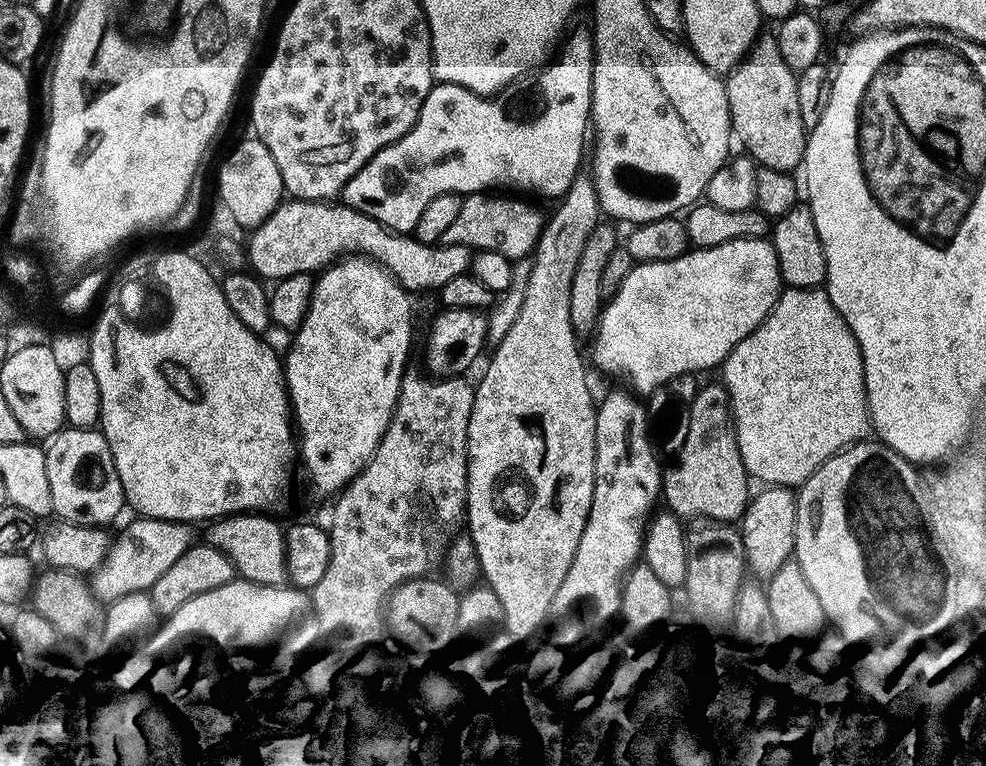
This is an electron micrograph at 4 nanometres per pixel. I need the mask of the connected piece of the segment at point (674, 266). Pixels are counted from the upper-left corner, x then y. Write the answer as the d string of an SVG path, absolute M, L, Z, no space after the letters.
M768 238L758 240L731 240L722 246L696 248L695 250L683 252L678 258L667 260L666 262L637 263L630 270L630 274L626 274L622 286L605 303L600 313L600 322L594 333L594 339L591 341L591 343L593 342L592 356L590 352L591 363L593 360L602 371L609 372L612 376L625 376L633 384L631 387L637 393L644 392L643 394L651 394L663 389L678 374L690 374L691 372L704 374L707 368L719 369L723 365L724 359L734 350L734 346L738 346L738 342L742 342L742 338L750 335L771 314L772 307L776 304L776 299L780 297L781 291L782 281L780 279L778 258L776 257L775 250L772 249L772 241Z

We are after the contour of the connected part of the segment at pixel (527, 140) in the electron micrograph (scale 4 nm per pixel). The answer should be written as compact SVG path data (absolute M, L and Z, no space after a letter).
M587 27L570 32L563 37L560 53L553 64L537 67L531 74L512 81L499 94L480 96L457 84L433 83L426 102L422 102L415 126L390 146L378 150L378 154L374 154L349 178L342 193L343 203L382 222L393 232L412 234L422 210L426 210L428 203L434 202L438 194L521 188L540 196L563 197L581 175L584 135L587 132L589 135L592 115L592 34Z

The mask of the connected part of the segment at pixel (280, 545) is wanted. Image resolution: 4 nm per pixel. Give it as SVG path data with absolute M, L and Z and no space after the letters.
M259 511L221 516L207 525L206 542L230 558L239 579L278 588L288 580L288 538L282 524L280 528L279 522L268 516Z

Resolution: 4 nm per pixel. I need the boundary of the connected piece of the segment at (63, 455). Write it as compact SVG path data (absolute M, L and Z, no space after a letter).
M65 426L47 441L46 476L50 478L52 511L75 524L108 526L126 508L122 482L103 432L96 428Z

